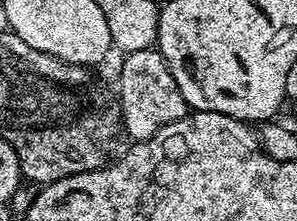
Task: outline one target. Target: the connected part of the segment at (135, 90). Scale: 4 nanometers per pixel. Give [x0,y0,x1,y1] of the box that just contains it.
[118,49,190,141]

